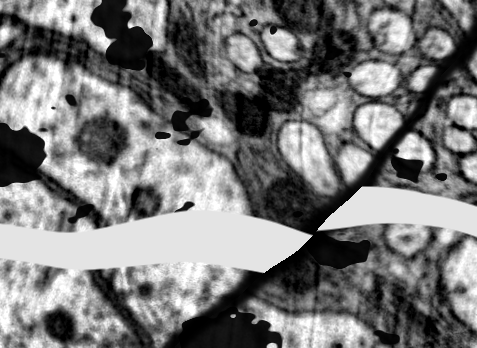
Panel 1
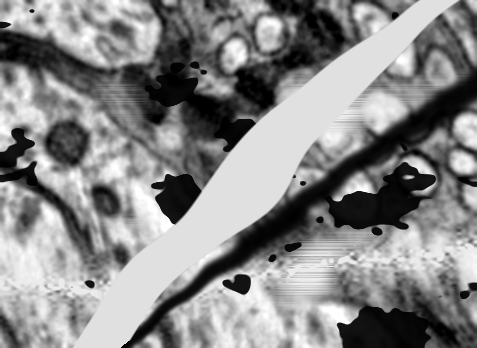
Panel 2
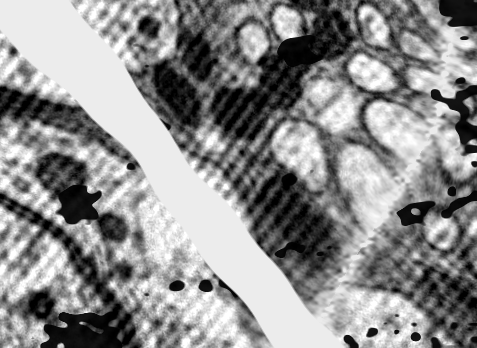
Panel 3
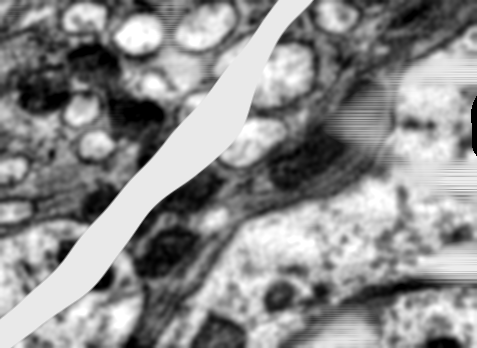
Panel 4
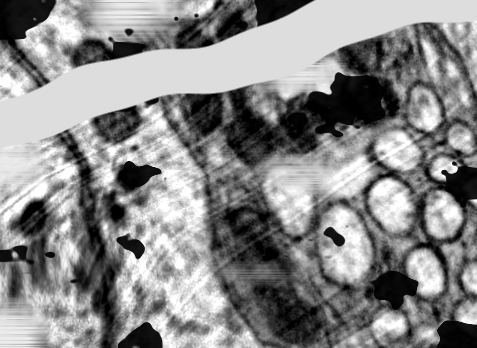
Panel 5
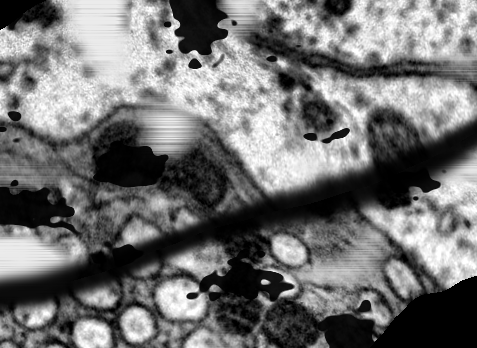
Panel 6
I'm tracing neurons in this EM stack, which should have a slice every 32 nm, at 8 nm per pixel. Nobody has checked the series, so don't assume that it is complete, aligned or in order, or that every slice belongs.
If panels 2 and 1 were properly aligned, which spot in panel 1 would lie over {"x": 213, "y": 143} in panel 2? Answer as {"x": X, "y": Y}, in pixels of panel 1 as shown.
{"x": 259, "y": 138}

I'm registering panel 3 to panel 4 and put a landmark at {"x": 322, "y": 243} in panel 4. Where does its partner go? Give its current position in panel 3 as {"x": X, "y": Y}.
{"x": 168, "y": 266}

